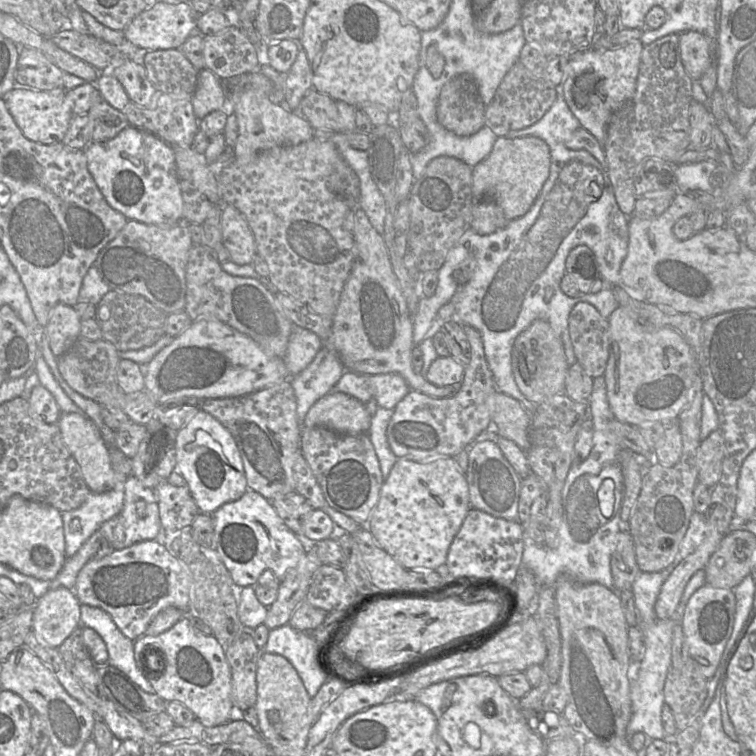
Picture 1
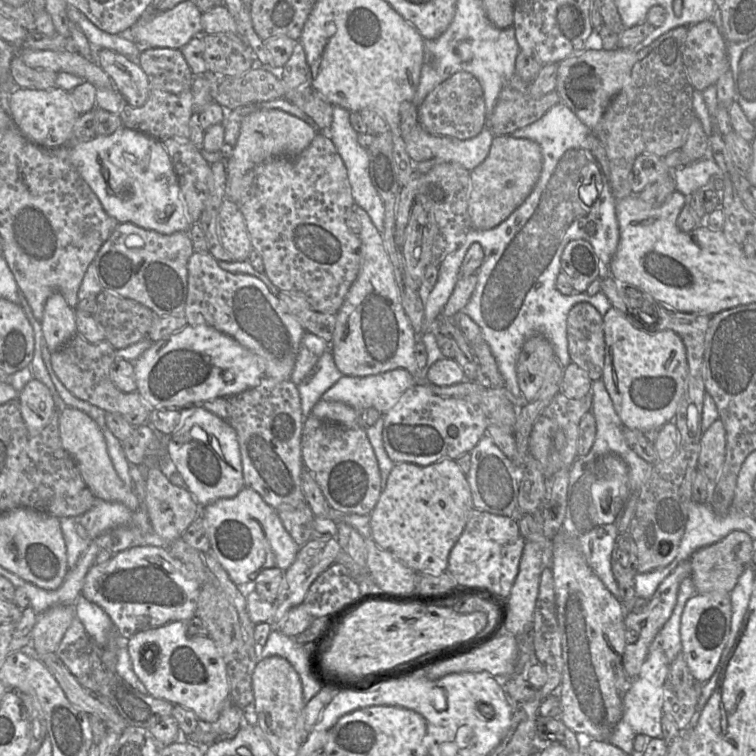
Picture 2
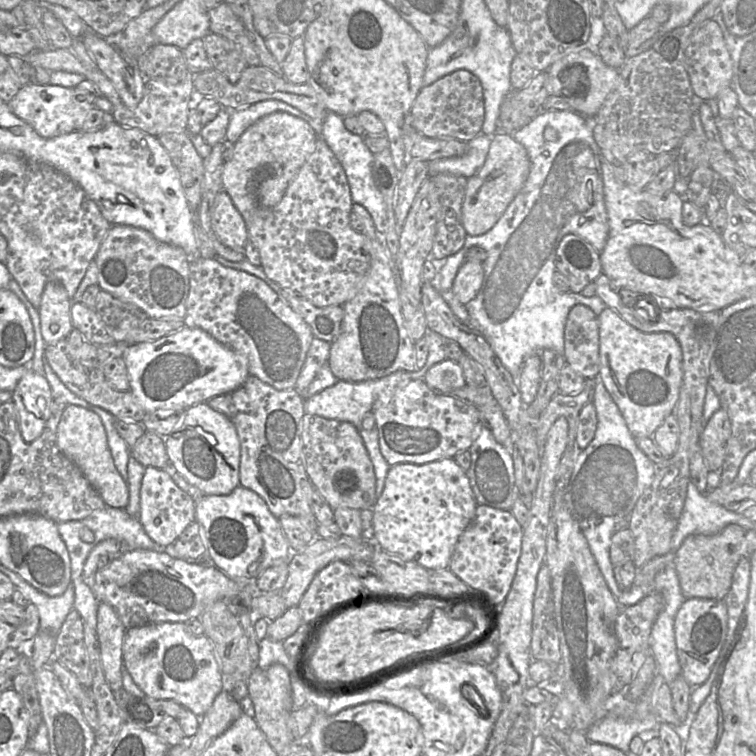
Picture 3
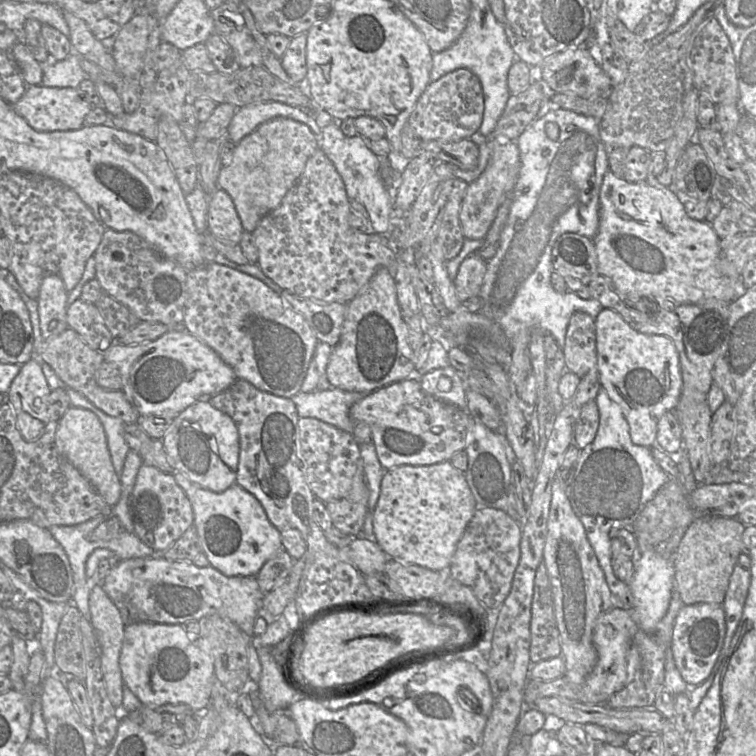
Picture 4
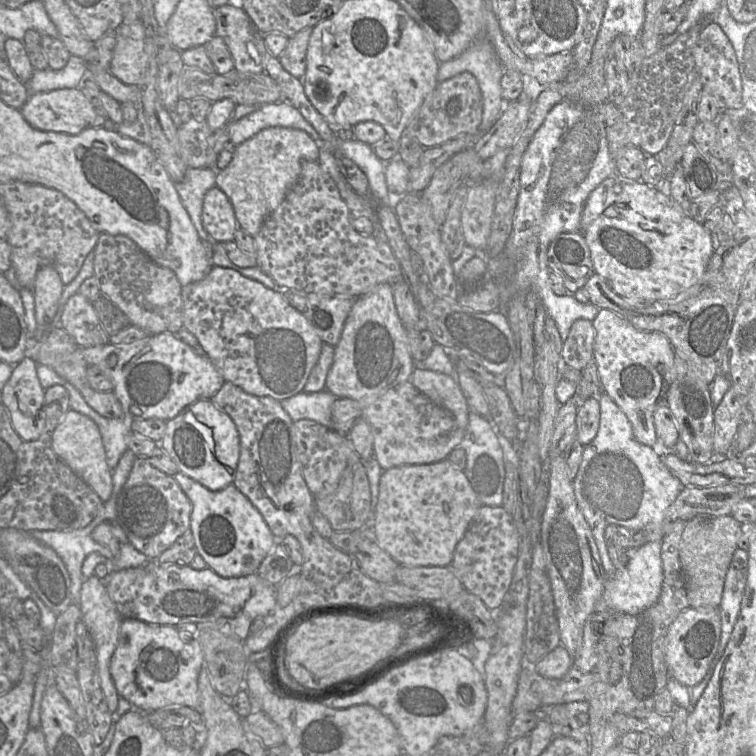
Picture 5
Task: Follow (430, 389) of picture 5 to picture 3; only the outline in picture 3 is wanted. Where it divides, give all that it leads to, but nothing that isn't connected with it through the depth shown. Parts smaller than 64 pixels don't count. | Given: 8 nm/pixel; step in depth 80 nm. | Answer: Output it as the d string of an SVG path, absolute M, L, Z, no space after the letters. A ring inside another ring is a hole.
M448 359L430 367L423 381L431 390L441 394L450 394L466 385L460 365Z

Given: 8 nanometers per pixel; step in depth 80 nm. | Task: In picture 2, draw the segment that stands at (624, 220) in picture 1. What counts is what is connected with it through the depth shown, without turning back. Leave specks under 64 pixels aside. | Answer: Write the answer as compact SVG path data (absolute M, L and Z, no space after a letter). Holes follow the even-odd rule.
M560 101L537 121L511 134L514 138L526 138L539 144L543 156L541 174L528 197L507 219L490 230L471 228L463 244L447 255L438 266L437 281L430 292L427 293L423 302L422 334L418 338L425 346L427 361L422 370L429 370L436 361L443 358L436 337L429 329L434 327L436 318L441 314L443 307L451 296L459 279L459 271L464 256L474 243L481 245L484 251L484 259L476 272L477 283L475 289L461 311L480 327L483 339L490 347L504 379L505 390L518 409L527 404L519 389L516 372L517 360L526 340L535 334L546 337L553 346L557 360L564 368L572 363L567 340L567 318L570 309L577 303L585 302L591 304L600 315L604 316L612 307L609 299L602 291L593 296L587 295L586 292L563 295L556 287L556 279L561 272L561 255L568 242L579 239L588 241L602 264L603 272L609 271L609 264L619 243L619 225L615 211L616 200L604 170L589 149L588 135L590 133L593 133L593 131Z

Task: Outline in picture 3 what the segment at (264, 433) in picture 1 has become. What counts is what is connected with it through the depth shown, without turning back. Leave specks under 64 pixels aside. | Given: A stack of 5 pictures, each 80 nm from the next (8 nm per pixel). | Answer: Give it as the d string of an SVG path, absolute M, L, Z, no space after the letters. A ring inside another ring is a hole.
M249 376L237 389L227 394L218 395L206 403L213 410L224 414L236 427L240 441L240 486L257 493L267 504L271 513L280 518L282 515L296 516L316 531L318 522L311 508L314 486L309 480L302 451L302 418L305 415L303 397L294 389L276 390L254 376Z

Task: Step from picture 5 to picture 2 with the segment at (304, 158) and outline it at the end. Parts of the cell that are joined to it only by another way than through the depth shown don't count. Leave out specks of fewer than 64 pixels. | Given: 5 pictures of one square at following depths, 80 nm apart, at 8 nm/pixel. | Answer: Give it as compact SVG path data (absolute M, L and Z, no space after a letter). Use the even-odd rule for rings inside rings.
M259 109L246 115L241 122L233 154L226 162L227 182L237 181L259 163L273 157L297 157L309 146L315 130L306 122L279 109Z

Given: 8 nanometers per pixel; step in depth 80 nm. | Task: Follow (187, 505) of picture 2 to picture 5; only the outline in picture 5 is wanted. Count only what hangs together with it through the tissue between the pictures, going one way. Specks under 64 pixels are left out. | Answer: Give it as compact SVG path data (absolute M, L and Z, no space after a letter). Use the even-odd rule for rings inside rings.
M136 457L129 477L121 491L118 495L116 501L116 511L117 511L117 522L126 534L129 542L141 553L146 555L149 558L155 559L158 558L162 552L168 549L180 536L182 536L186 531L190 530L190 520L191 520L191 512L192 512L192 504L186 494L183 492L179 484L176 482L173 476L168 475L161 470L155 468L153 465L150 464L148 461L149 457Z

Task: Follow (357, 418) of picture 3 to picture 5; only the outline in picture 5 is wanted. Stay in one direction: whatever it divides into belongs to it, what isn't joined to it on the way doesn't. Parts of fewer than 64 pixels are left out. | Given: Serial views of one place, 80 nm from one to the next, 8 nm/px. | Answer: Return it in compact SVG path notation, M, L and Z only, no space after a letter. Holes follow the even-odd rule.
M324 389L314 393L300 392L280 401L280 404L293 422L308 419L331 429L331 407L337 399Z

